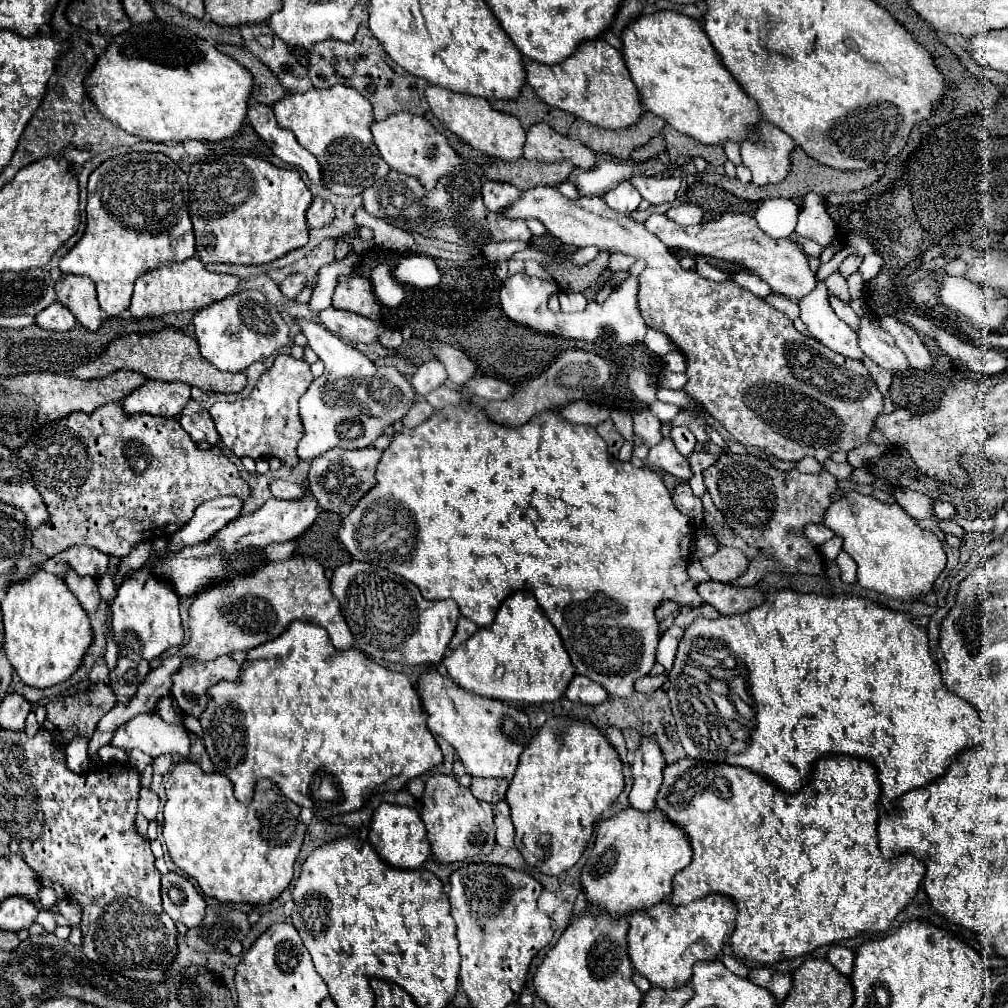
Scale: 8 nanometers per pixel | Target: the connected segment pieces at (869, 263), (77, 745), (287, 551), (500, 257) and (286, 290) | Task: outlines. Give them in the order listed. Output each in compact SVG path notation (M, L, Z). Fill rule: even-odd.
M867 254L863 258L863 264L859 266L859 274L863 276L863 280L871 280L873 276L879 274L881 266L883 266L883 258L879 254Z
M73 740L69 742L69 746L65 748L65 760L71 772L75 774L83 774L85 768L89 766L89 758L87 758L87 740Z
M295 541L273 543L264 549L265 557L271 561L284 561L293 555L298 548Z
M493 242L483 246L483 256L489 262L503 262L509 260L515 252L521 252L525 248L523 242Z
M289 274L283 282L281 282L281 292L287 296L287 298L295 298L303 288L307 286L307 278L305 274Z

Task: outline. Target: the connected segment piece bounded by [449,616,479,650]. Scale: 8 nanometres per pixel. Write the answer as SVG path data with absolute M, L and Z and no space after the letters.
M461 616L461 618L459 618L459 624L457 624L457 630L455 630L455 636L453 636L449 648L455 650L459 644L463 644L465 640L469 640L469 638L477 632L477 628L479 628L479 626L477 626L475 622L471 622L469 618Z

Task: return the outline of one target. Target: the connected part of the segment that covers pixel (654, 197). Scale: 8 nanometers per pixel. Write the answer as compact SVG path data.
M675 176L669 178L631 178L629 180L639 192L641 196L649 202L649 204L665 204L665 202L673 202L677 190L681 188L681 180Z

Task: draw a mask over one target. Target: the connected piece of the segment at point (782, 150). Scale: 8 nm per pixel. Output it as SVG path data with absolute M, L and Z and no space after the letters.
M761 124L759 142L743 142L743 164L753 172L753 184L767 186L781 182L789 172L789 154L793 152L793 140L773 124Z

